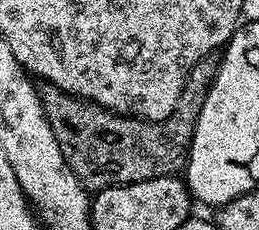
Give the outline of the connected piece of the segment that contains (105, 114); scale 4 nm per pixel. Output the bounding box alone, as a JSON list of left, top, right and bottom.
[37,52,220,190]

